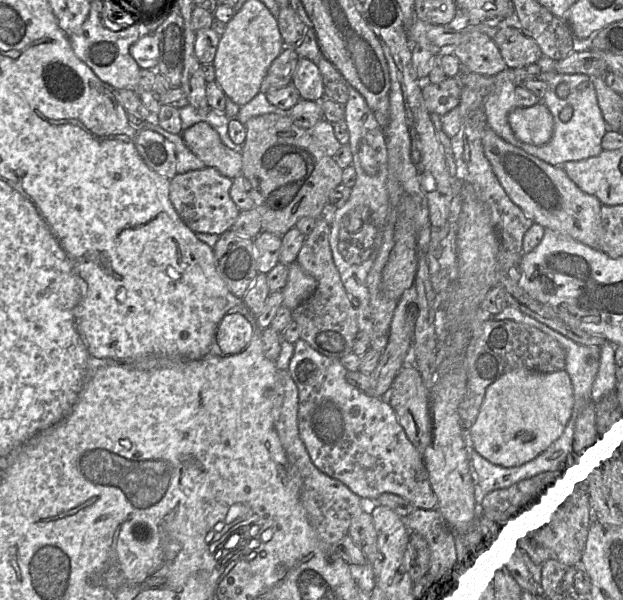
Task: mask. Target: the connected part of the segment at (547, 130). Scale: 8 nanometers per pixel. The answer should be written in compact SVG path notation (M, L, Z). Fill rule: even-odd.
M543 103L513 109L508 122L515 136L527 144L542 146L553 136L554 118Z

